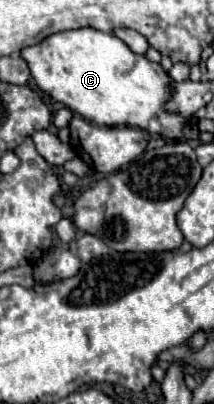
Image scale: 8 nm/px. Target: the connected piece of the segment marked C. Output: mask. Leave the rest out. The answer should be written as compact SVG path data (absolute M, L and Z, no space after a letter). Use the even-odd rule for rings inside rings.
M94 28L64 30L44 38L38 46L20 50L20 54L26 60L36 86L82 118L98 126L130 124L172 140L182 138L186 118L162 112L170 76L160 64L130 52L114 34L104 34Z

